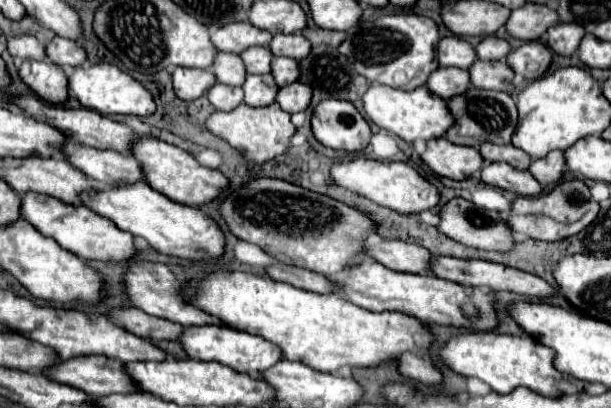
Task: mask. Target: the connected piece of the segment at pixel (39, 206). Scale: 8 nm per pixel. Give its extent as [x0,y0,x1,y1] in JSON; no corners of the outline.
[21,192,137,262]

